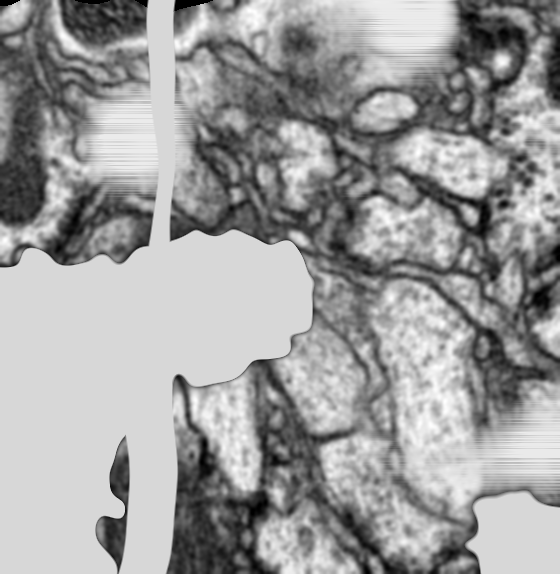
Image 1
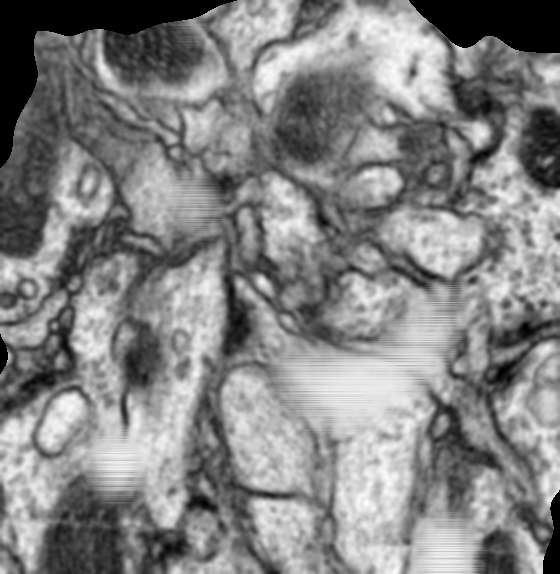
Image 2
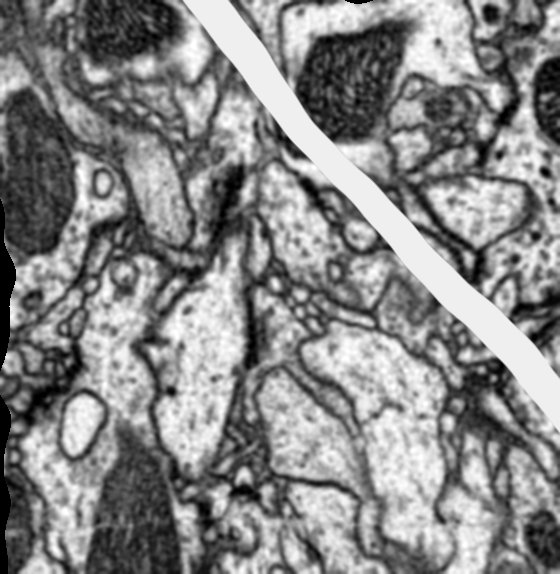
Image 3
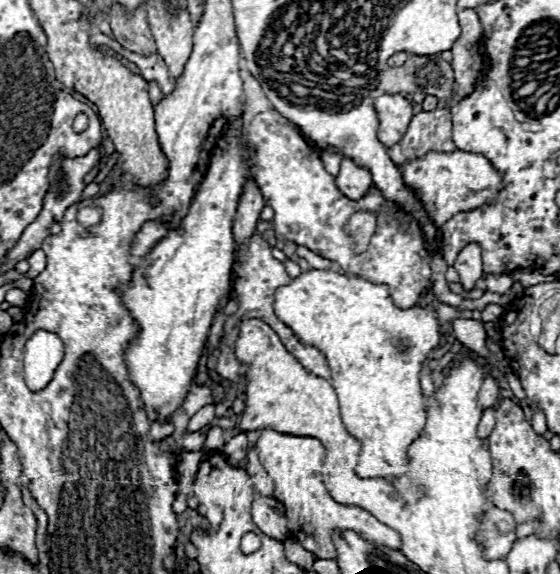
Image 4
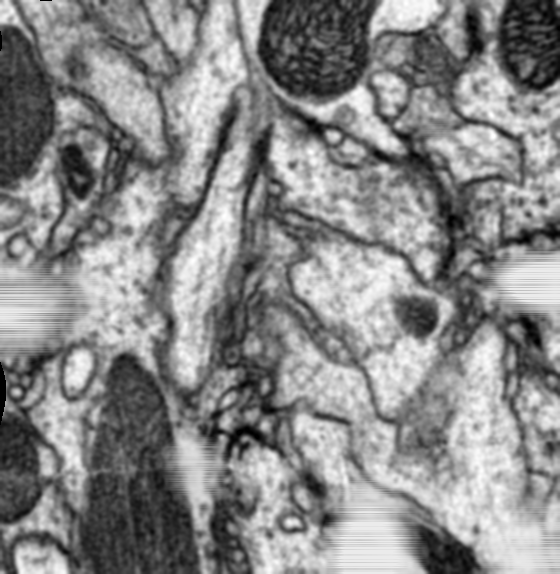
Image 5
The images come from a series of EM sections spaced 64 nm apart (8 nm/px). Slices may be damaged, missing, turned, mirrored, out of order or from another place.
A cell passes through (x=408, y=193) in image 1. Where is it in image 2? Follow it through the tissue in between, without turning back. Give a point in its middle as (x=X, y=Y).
(x=365, y=258)

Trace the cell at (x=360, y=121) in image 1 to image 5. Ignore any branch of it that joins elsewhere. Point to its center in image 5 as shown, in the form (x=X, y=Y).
(x=393, y=91)

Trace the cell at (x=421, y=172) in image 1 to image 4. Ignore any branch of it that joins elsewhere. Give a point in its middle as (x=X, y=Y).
(x=451, y=183)

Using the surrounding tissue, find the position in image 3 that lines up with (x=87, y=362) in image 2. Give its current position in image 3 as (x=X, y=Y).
(x=101, y=367)

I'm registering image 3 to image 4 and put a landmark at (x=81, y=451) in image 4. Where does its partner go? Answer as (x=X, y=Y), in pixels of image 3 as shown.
(x=111, y=502)

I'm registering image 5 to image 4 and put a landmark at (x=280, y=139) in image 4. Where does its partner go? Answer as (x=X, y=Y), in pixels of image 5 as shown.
(x=285, y=121)

